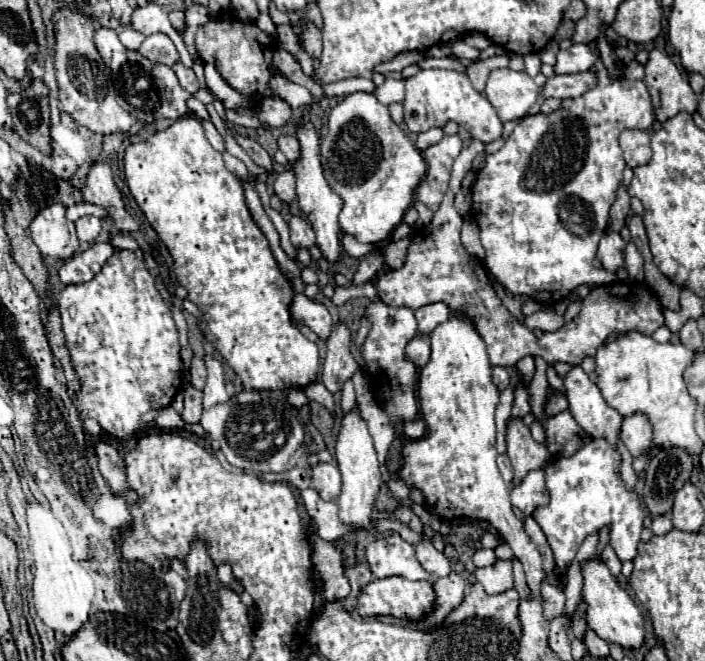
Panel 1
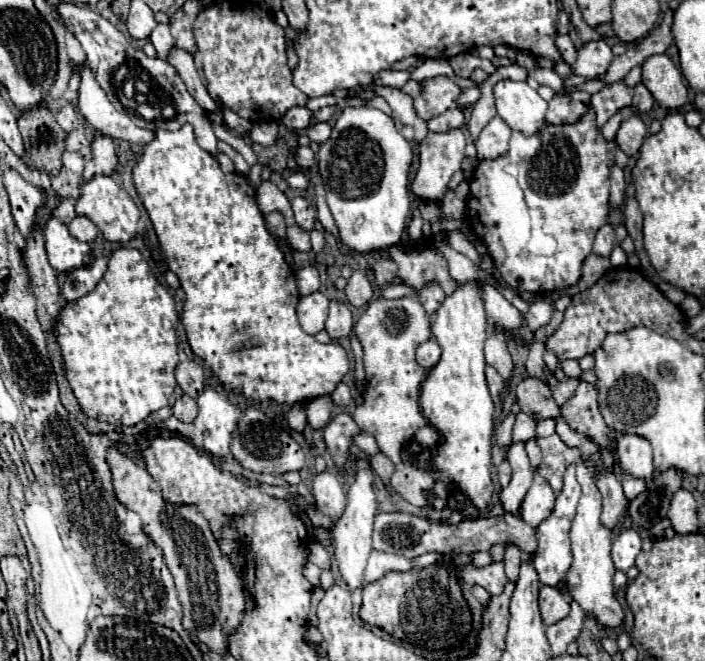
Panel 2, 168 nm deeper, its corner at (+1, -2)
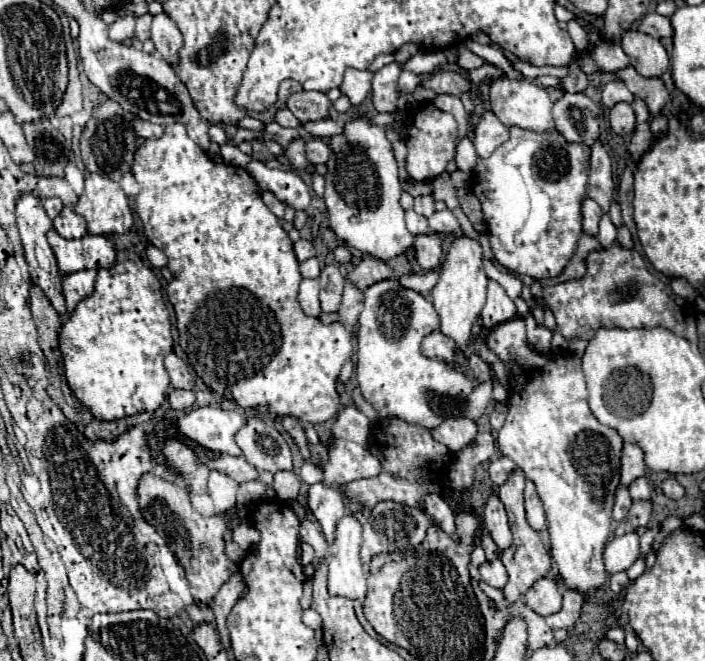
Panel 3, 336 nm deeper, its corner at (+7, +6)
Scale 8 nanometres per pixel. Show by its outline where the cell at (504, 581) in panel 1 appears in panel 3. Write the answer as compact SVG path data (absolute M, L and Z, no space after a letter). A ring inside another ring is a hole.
M495 559L495 561L487 561L479 567L479 573L481 573L481 579L491 585L491 587L497 587L501 589L505 583L507 583L507 571L501 563L501 559Z

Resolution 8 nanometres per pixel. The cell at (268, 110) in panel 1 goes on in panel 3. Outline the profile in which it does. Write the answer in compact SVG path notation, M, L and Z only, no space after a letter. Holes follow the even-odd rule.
M301 91L301 93L293 93L287 99L287 109L301 123L325 119L329 105L331 105L331 101L327 99L327 95L319 93L319 91Z

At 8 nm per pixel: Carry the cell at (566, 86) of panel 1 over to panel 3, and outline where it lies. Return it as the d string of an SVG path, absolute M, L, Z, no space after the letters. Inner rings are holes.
M647 13L641 19L637 31L653 35L655 39L663 39L663 37L671 37L673 35L673 27L671 27L669 19L663 17L663 15L659 15L659 13Z

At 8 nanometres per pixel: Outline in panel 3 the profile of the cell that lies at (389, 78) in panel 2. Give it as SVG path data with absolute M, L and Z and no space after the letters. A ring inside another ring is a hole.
M419 51L415 57L411 57L405 65L403 65L403 69L405 71L413 71L413 73L429 73L429 71L433 71L437 65L441 65L441 63L447 63L447 59L445 59L445 55L443 55L443 51Z

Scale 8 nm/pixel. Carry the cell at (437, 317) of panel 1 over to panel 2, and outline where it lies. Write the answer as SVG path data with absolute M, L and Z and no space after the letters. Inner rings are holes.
M429 281L419 289L419 301L423 303L427 315L433 315L439 309L439 303L443 303L443 299L445 299L445 293L437 281Z

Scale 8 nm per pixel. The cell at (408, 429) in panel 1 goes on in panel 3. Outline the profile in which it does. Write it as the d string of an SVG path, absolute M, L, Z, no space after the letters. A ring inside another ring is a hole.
M459 415L459 417L449 417L447 421L443 421L439 427L431 429L433 439L437 439L439 443L447 445L451 451L459 451L461 447L465 447L467 443L471 443L477 435L477 425L473 419Z

